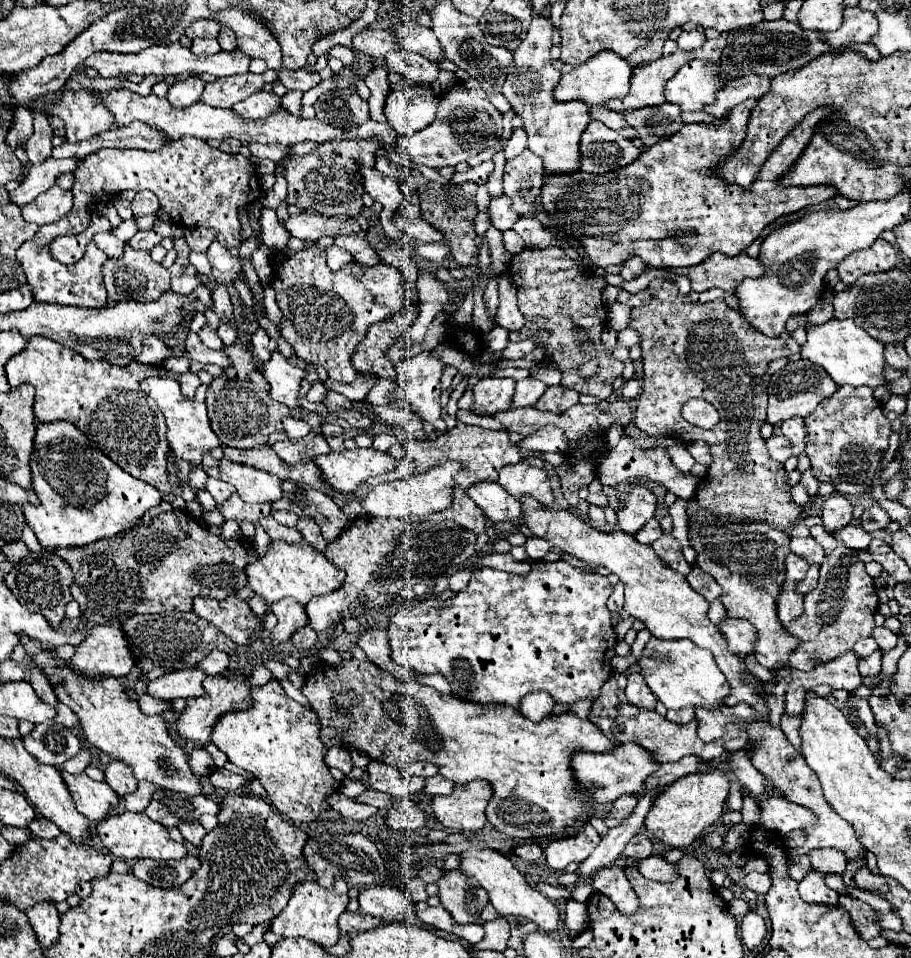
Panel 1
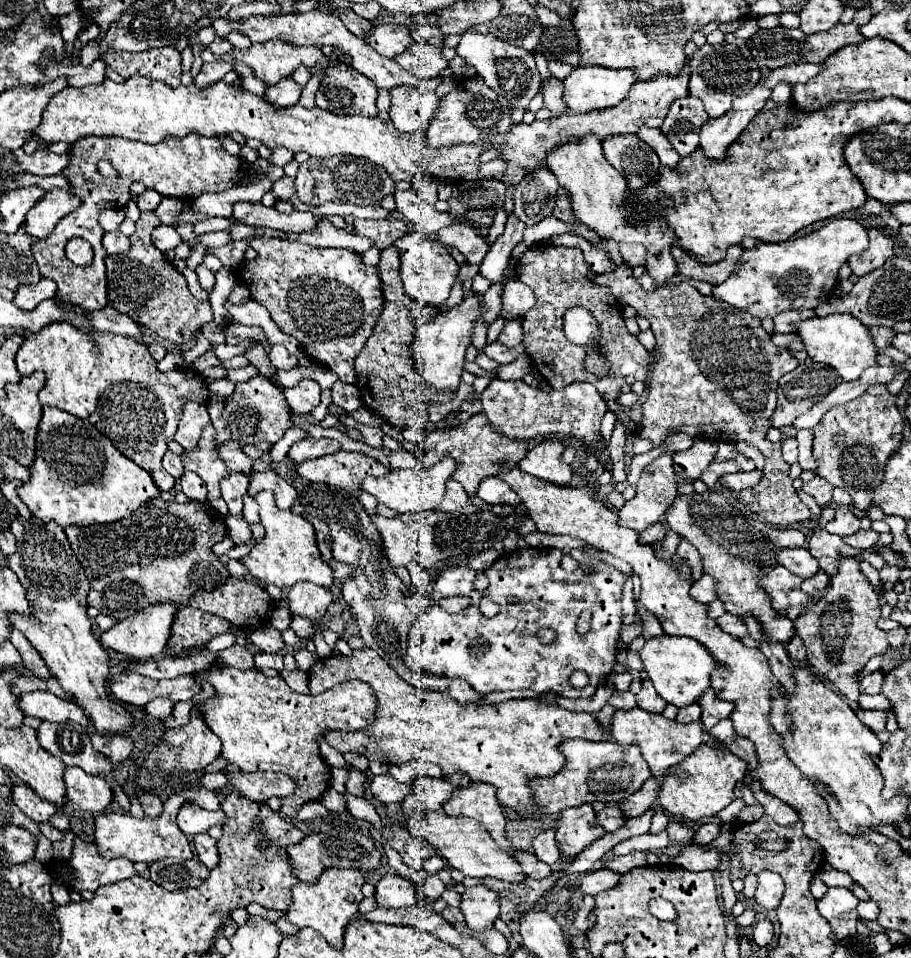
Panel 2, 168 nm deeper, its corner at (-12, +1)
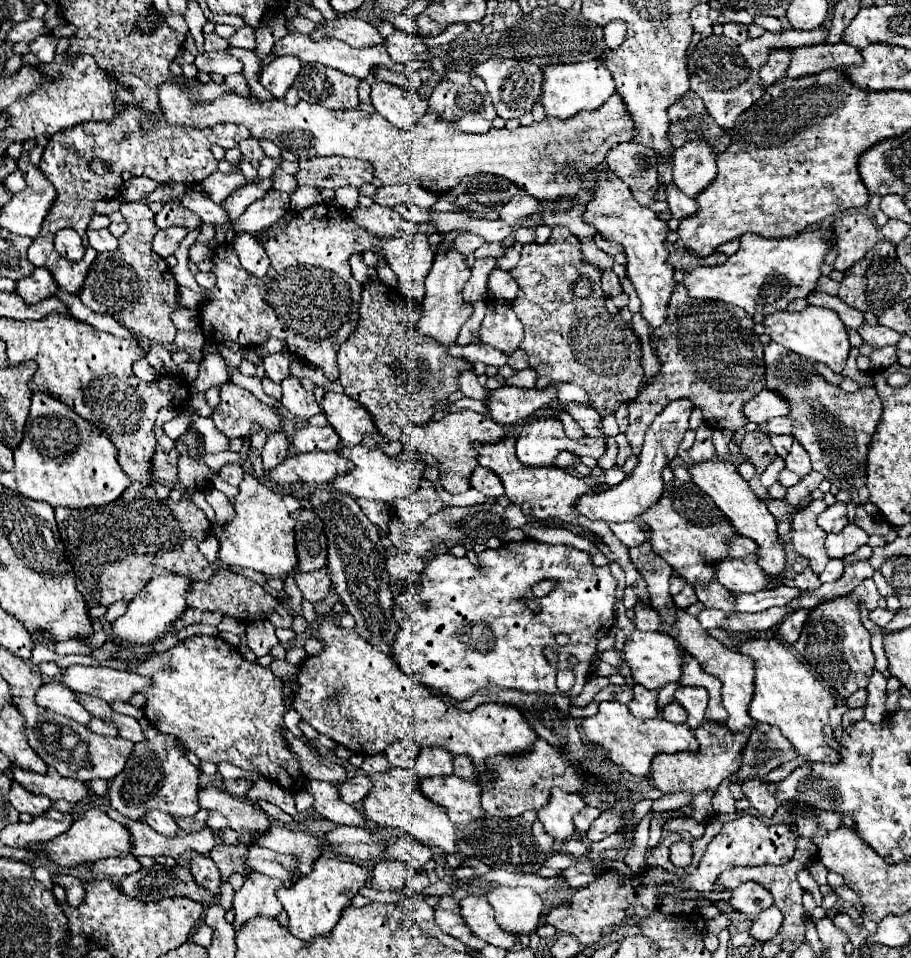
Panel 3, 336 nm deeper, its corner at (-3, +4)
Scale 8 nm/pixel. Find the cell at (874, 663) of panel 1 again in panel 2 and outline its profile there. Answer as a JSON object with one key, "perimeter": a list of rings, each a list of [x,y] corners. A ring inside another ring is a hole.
{"perimeter":[[[873,671],[873,673],[869,673],[863,681],[861,681],[861,685],[859,685],[859,689],[863,691],[863,693],[869,693],[869,695],[877,695],[879,693],[879,689],[881,689],[881,681],[883,681],[883,673],[881,671]]]}

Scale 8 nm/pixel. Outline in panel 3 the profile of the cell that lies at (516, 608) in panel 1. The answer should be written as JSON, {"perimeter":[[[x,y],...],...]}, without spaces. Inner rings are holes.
{"perimeter":[[[532,538],[502,544],[496,550],[484,550],[478,554],[478,558],[484,564],[482,572],[474,568],[468,556],[456,558],[452,554],[440,554],[424,568],[418,582],[410,590],[398,592],[394,596],[394,618],[398,622],[398,632],[392,644],[392,656],[398,660],[404,674],[434,694],[440,690],[458,702],[468,700],[474,692],[488,686],[554,694],[558,692],[556,670],[566,670],[568,658],[576,658],[578,664],[570,666],[576,676],[576,684],[568,690],[566,696],[578,696],[590,676],[598,640],[614,626],[616,580],[612,578],[610,568],[594,566],[590,552],[582,552],[566,544],[542,544]],[[542,580],[554,580],[556,586],[540,598],[534,595],[532,586]],[[520,598],[538,602],[542,612],[532,614],[525,602],[520,602]],[[556,634],[568,634],[570,644],[556,644]],[[546,646],[552,646],[558,652],[560,660],[556,668],[550,666],[544,658]]]}

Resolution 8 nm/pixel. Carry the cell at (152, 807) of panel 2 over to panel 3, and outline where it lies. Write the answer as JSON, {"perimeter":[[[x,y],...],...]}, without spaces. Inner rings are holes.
{"perimeter":[[[148,812],[148,816],[146,816],[146,822],[158,832],[158,834],[162,834],[162,836],[176,836],[176,832],[178,832],[178,826],[176,826],[176,822],[174,822],[174,818],[170,816],[170,814],[164,814],[164,812]]]}

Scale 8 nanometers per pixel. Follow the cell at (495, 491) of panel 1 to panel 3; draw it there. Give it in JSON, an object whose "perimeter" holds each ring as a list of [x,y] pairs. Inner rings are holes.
{"perimeter":[[[478,466],[476,472],[472,472],[470,484],[472,484],[472,488],[476,488],[478,492],[482,492],[488,498],[498,498],[504,494],[504,488],[502,488],[502,482],[498,480],[498,476],[482,466]]]}

